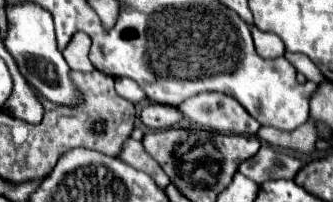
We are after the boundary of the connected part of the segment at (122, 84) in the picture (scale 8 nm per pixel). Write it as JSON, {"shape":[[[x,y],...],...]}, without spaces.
{"shape":[[[117,77],[115,79],[115,89],[121,97],[127,97],[131,103],[139,103],[141,99],[145,99],[143,91],[139,91],[139,85],[131,79],[123,79],[123,77]]]}

